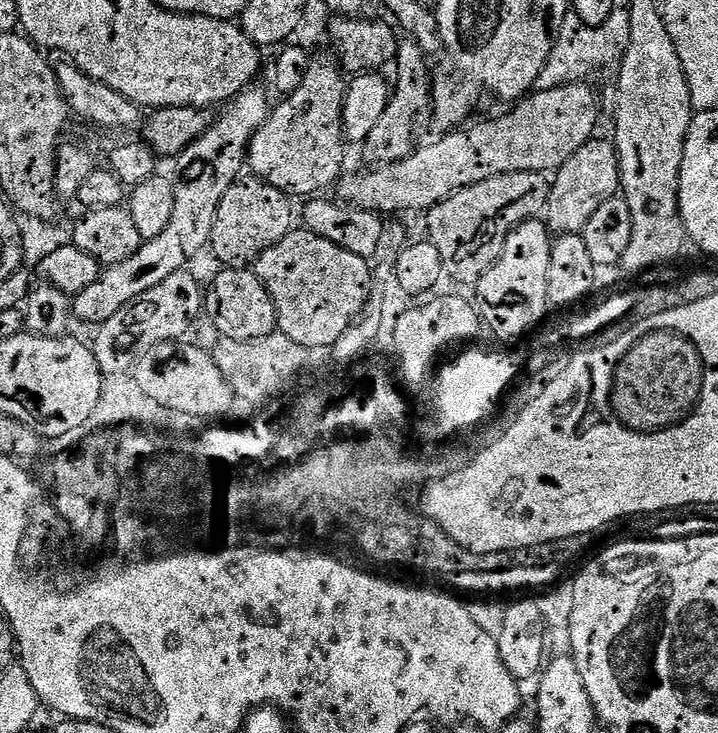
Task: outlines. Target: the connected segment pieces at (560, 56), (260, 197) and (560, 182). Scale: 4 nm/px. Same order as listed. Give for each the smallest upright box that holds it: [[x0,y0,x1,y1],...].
[[536,10,632,91],[210,178,293,268],[546,138,621,235]]

